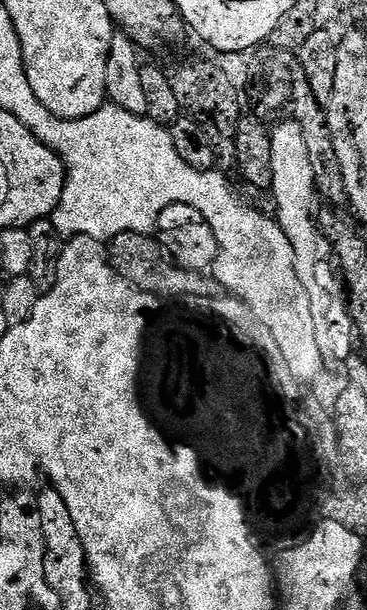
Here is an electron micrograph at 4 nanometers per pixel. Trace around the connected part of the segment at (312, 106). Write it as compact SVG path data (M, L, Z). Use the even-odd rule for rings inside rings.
M274 50L271 53L270 63L266 70L274 77L274 82L278 86L262 86L258 94L266 98L258 106L257 113L266 116L269 110L286 109L289 117L304 132L304 141L308 144L308 156L312 156L312 172L314 173L314 184L319 195L322 194L330 202L345 203L346 193L344 192L344 180L340 176L340 164L336 160L336 152L332 148L332 136L328 132L326 123L326 111L323 103L314 94L310 82L306 78L304 68L299 64L297 57L289 50Z

